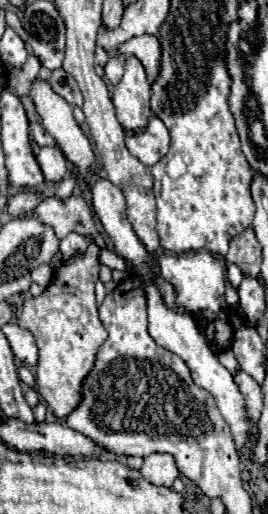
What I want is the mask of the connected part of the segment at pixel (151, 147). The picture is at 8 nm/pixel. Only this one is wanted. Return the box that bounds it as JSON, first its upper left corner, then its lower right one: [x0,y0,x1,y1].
[124,115,170,167]

